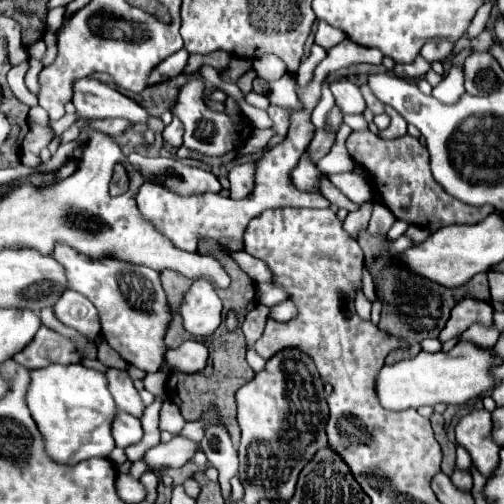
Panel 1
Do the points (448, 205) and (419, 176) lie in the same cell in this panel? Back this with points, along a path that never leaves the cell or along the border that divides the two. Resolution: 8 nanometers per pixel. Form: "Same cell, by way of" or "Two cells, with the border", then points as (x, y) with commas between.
Same cell, by way of (428, 180)

